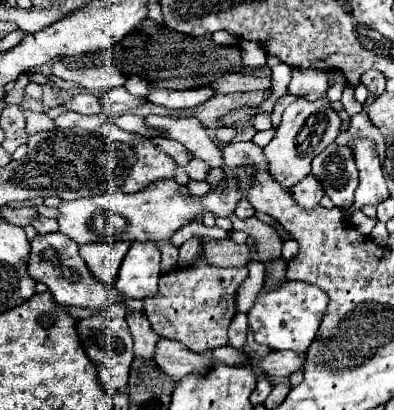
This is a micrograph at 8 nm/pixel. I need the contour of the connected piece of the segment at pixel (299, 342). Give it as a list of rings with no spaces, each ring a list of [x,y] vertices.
[[[287,280],[285,284],[281,284],[281,288],[271,288],[269,292],[265,292],[263,288],[259,292],[255,306],[247,314],[249,326],[253,328],[255,340],[259,344],[269,346],[271,350],[293,350],[297,354],[305,354],[317,334],[327,302],[329,302],[329,296],[325,296],[321,288],[313,288],[313,284]]]

